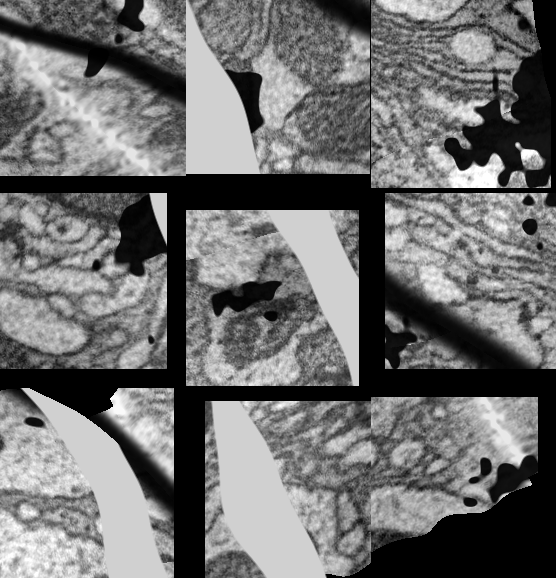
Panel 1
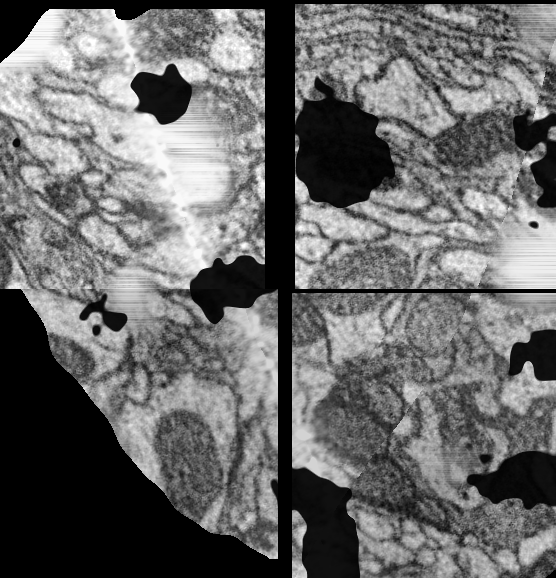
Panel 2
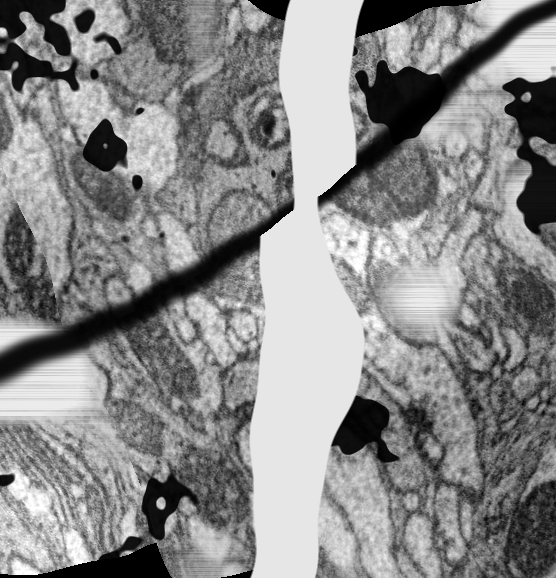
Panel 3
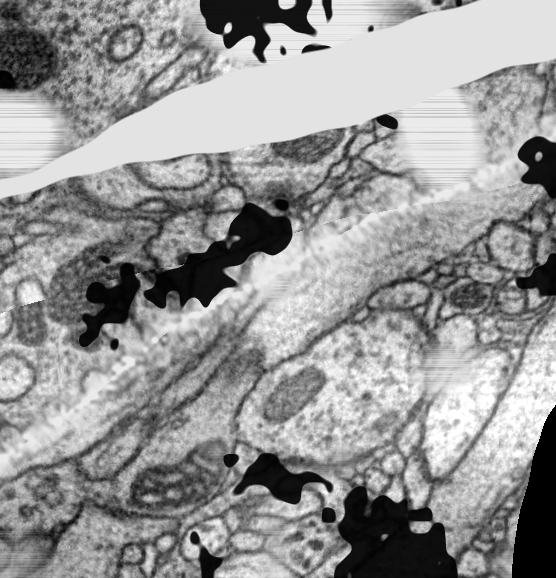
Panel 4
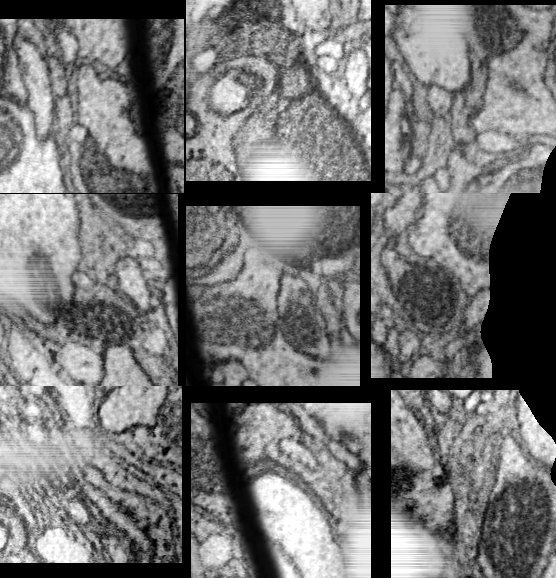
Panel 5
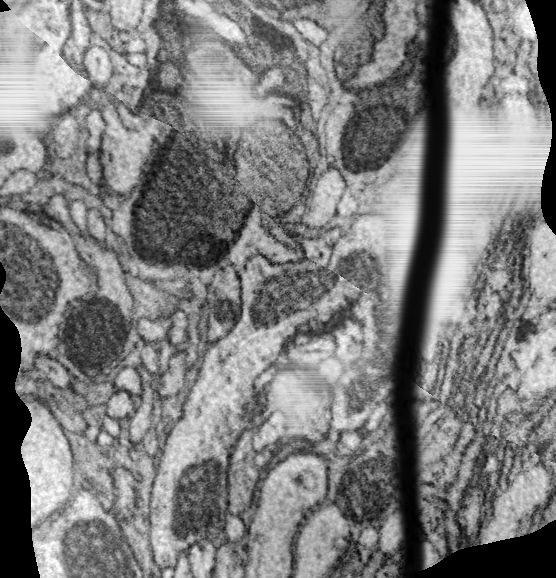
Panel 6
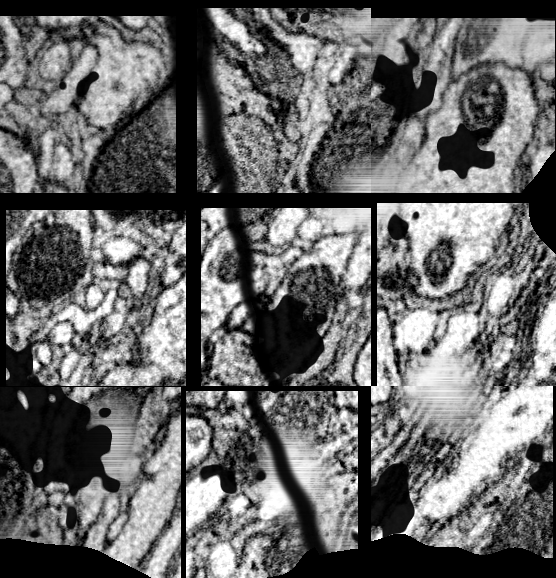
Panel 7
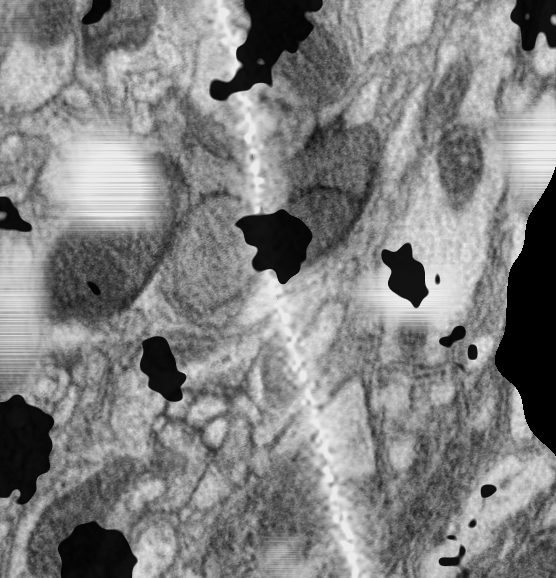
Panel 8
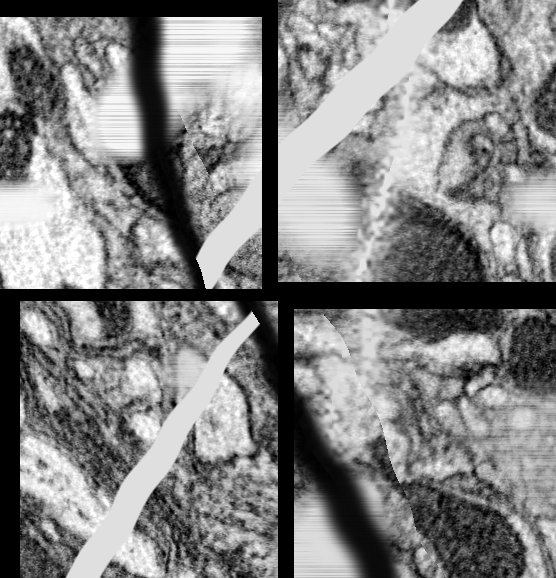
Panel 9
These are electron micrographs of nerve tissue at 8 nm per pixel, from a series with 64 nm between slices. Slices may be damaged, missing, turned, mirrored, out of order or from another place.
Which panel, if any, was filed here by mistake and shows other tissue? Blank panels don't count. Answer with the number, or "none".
4

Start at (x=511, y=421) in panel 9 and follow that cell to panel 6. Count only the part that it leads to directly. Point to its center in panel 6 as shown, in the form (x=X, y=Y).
(x=120, y=406)

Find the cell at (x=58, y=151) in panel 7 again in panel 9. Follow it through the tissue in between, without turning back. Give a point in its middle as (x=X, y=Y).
(x=505, y=239)

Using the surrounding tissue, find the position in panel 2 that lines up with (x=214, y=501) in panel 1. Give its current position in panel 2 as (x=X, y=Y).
(x=252, y=401)

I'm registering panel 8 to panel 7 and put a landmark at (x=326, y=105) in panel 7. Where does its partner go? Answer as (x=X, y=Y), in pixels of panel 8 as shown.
(x=291, y=169)

